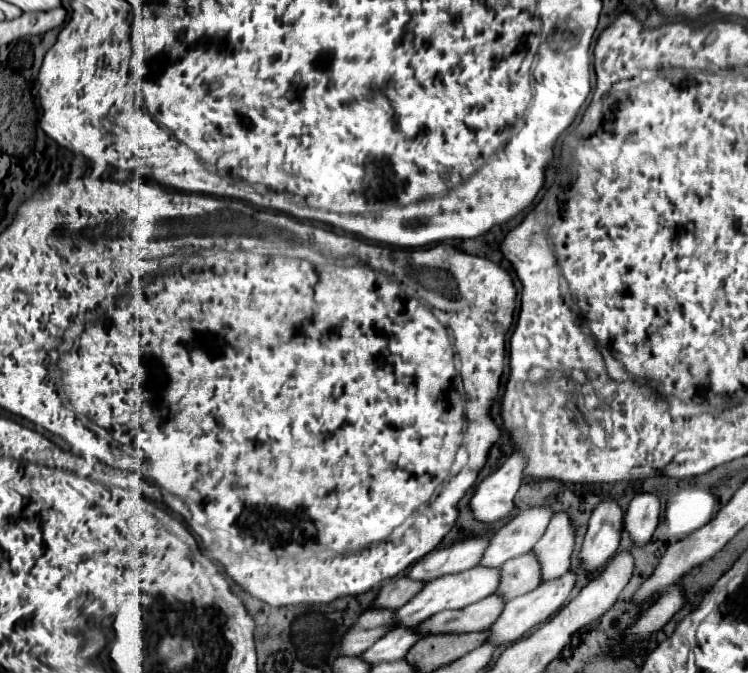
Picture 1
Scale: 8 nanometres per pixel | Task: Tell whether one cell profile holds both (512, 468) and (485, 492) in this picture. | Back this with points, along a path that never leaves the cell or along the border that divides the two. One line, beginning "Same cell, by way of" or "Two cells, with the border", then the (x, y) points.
Same cell, by way of (507, 487)

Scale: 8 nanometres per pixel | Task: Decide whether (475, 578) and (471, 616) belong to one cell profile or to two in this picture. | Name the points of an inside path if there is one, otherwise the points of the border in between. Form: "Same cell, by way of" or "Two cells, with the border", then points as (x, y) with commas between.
Two cells, with the border (417, 627), (435, 614), (445, 610), (465, 609), (467, 606), (472, 606), (475, 602), (480, 602), (483, 598), (488, 598), (491, 594), (495, 593)

